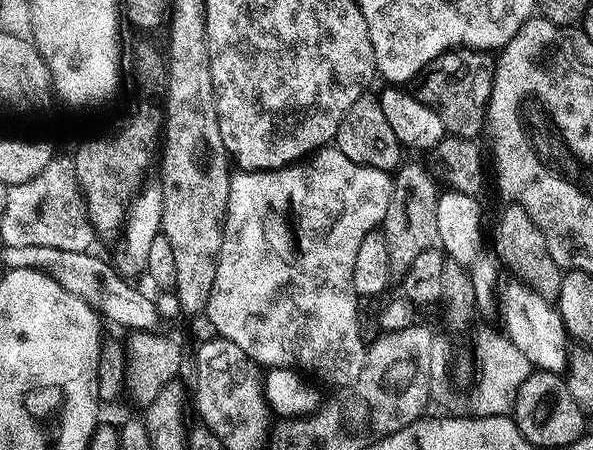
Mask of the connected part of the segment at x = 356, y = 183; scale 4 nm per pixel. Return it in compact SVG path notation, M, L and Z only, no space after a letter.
M324 148L315 155L316 163L312 166L312 174L320 178L320 187L316 190L316 182L308 178L303 165L289 164L280 170L249 170L236 172L229 180L228 208L224 214L221 236L220 258L217 260L217 274L214 276L213 287L210 288L206 314L214 322L219 337L230 340L246 352L264 368L295 368L309 375L317 374L324 382L333 382L339 388L347 387L359 378L364 370L364 362L368 358L366 338L360 335L360 322L356 319L356 301L358 295L354 288L354 260L358 257L358 247L371 230L377 229L386 216L386 208L390 208L390 196L394 178L387 170L370 168L362 164L354 164L342 152L335 148Z

